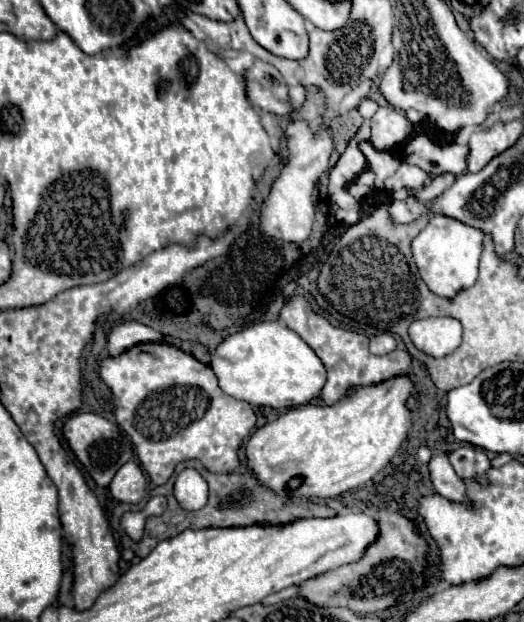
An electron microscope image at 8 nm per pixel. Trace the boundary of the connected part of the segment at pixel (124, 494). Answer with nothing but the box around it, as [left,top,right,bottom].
[110,461,146,503]

